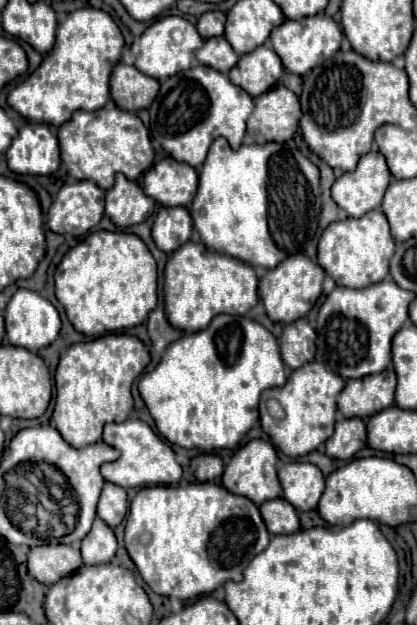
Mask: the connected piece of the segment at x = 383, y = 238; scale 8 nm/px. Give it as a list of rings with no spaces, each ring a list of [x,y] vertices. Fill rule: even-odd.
[[[374,209],[358,219],[348,217],[344,221],[330,223],[318,243],[318,263],[320,267],[344,287],[366,287],[388,277],[390,257],[394,255],[394,239],[386,215],[380,209]]]

